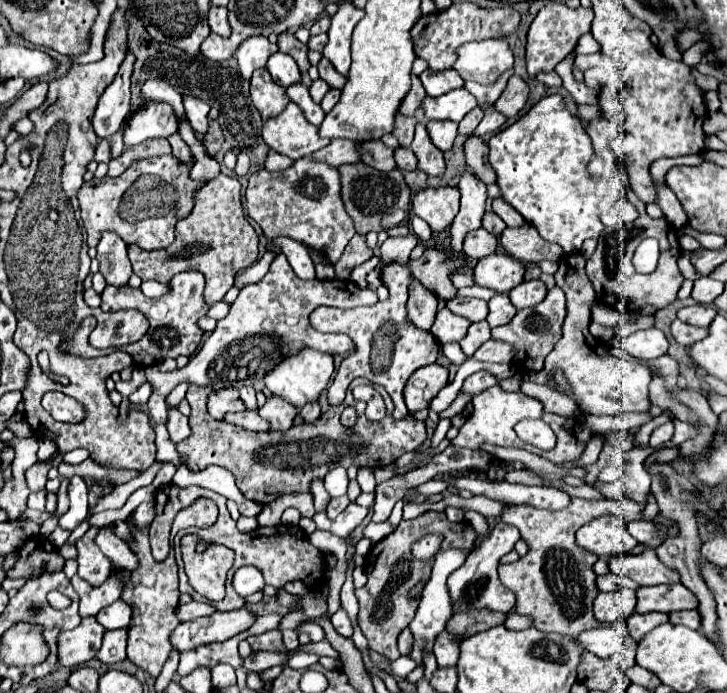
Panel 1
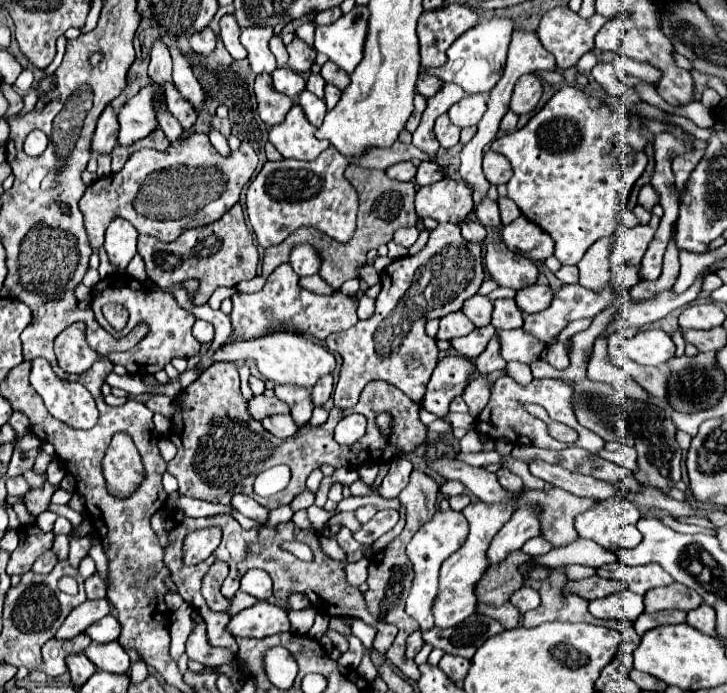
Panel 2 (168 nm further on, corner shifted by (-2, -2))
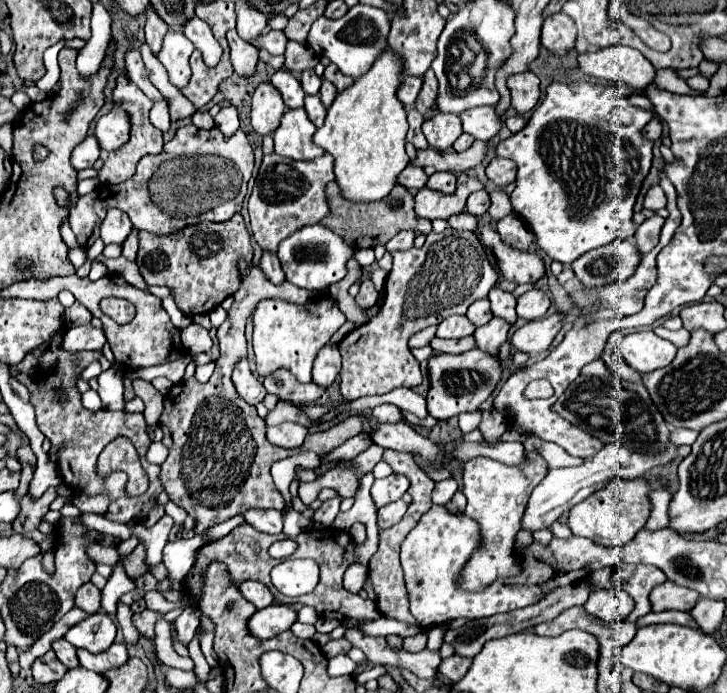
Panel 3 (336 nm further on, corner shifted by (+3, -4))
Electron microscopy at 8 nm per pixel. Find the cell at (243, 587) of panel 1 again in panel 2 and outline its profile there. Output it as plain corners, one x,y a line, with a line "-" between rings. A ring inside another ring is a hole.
250,569
240,581
240,591
248,593
248,595
254,595
260,601
264,601
272,595
272,581
264,571

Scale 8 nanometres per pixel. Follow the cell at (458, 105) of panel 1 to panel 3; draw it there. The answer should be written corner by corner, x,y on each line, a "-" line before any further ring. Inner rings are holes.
475,107
461,115
463,131
479,141
489,141
501,131
501,117
493,107

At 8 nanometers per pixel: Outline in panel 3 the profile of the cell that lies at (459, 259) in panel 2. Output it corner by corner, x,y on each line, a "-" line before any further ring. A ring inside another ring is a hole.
451,227
443,233
429,233
427,241
421,249
411,247
407,251
393,251
393,269
385,283
385,299
381,307
381,317
373,317
367,327
355,329
339,343
339,351
343,355
343,369
341,377
341,395
345,399
359,399
365,395
383,395
397,387
417,387
423,381
423,373
419,369
419,361
411,355
407,347
407,339
429,327
439,325
449,315
465,315
469,305
495,287
499,273
491,265
489,257
485,255
479,237
473,231
453,231

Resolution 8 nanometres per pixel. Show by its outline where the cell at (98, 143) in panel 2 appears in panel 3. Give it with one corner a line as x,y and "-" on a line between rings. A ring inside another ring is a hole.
91,135
73,149
71,165
75,167
75,171
81,171
81,169
91,167
97,159
99,159
99,145
95,145
95,137

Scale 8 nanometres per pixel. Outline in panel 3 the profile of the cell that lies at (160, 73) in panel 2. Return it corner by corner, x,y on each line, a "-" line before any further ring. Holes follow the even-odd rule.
147,7
147,25
145,25
145,41
149,43
149,47
159,53
159,47
163,43
163,35
169,31
167,23
157,15
157,11
153,7

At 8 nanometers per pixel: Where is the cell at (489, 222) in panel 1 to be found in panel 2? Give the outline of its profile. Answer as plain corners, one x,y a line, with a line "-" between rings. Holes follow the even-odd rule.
488,197
484,199
484,205
480,205
480,209
476,209
476,219
486,225
486,227
498,227
502,225
502,219
500,219
500,209
494,201
490,201

